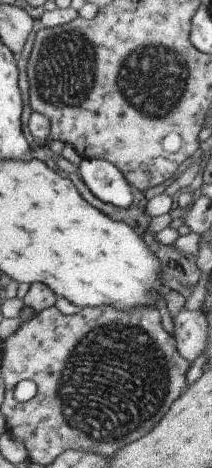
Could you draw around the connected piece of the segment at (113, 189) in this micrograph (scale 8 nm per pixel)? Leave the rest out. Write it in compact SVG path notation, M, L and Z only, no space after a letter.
M81 158L77 168L80 181L102 203L121 208L132 203L127 181L110 162Z

